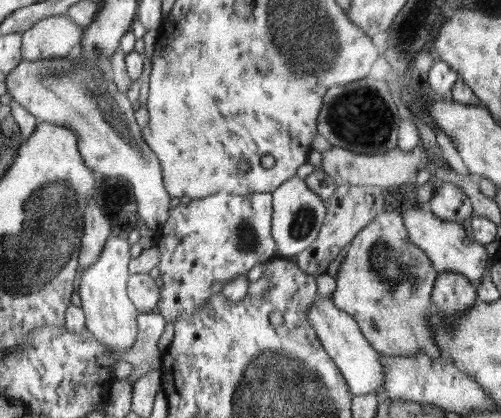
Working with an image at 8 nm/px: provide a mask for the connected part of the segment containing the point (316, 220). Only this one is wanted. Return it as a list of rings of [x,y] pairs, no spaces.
[[[297,175],[286,180],[274,191],[274,225],[273,236],[278,242],[282,258],[298,255],[308,248],[318,236],[326,218],[326,205],[319,199],[306,182]]]

